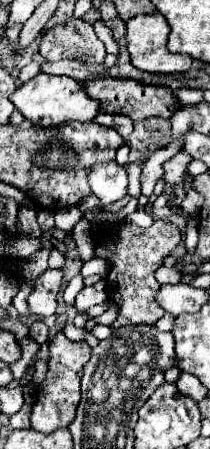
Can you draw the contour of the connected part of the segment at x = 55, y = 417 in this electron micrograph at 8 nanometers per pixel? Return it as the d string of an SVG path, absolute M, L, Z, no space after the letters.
M63 331L55 333L49 341L49 371L45 381L39 385L39 395L37 401L33 403L31 411L31 429L41 431L41 433L51 433L55 429L67 427L69 421L73 421L75 409L81 399L81 377L83 377L83 365L89 361L91 347L85 341L69 341Z

